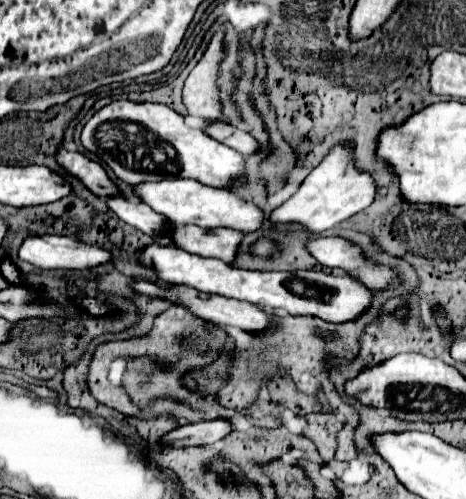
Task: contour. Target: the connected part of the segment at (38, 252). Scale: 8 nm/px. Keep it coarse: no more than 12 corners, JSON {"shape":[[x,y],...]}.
{"shape":[[26,236],[20,260],[42,270],[90,268],[106,250],[70,236]]}

